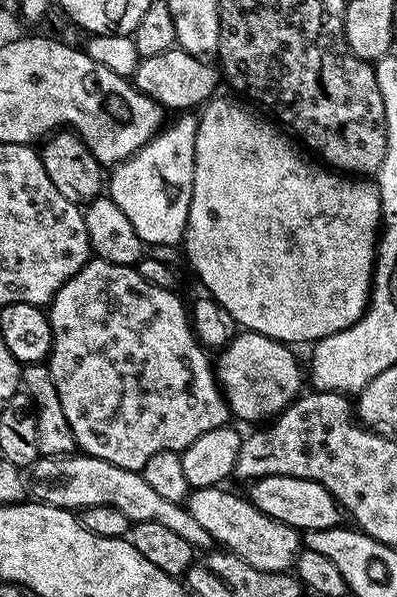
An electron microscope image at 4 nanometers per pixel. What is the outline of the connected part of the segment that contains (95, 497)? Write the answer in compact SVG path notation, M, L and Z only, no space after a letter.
M76 452L67 455L66 458L40 457L29 470L29 490L38 501L47 503L48 506L56 506L62 510L82 512L88 506L112 506L125 512L125 516L131 523L156 522L165 524L177 536L189 540L189 544L196 548L210 547L212 538L197 520L188 512L186 505L165 500L150 486L145 484L142 473L137 470L117 468L117 464L109 464L100 458L90 458L88 454Z

